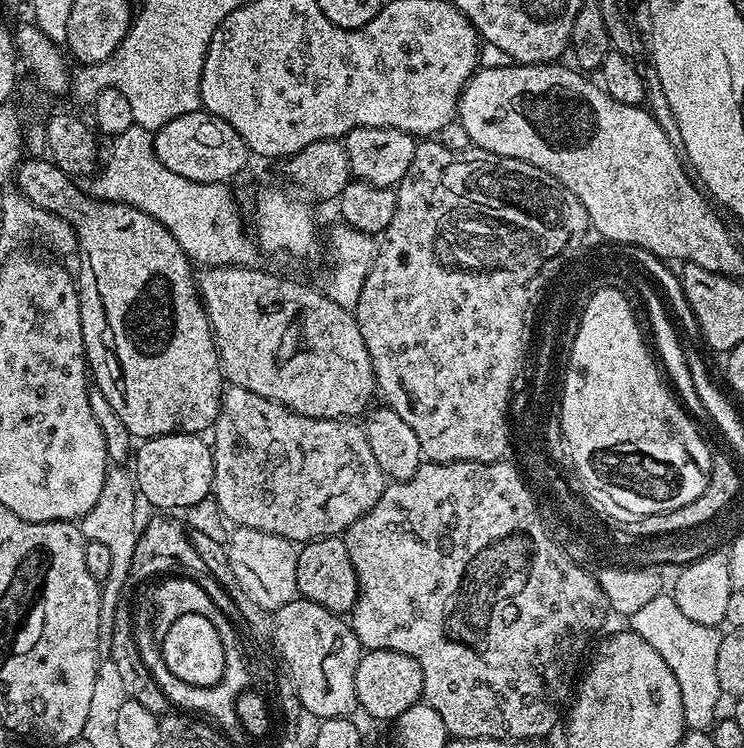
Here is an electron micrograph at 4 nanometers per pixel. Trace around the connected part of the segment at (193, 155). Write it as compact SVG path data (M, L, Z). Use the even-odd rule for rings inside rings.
M180 116L161 127L153 137L156 157L168 170L203 184L231 181L248 164L240 135L228 123L215 118L200 120L198 116Z

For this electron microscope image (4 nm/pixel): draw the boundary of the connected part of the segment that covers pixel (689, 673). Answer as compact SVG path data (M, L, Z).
M661 594L648 602L642 610L630 617L632 630L640 635L657 654L664 659L666 666L674 674L682 694L684 723L691 731L708 732L722 693L718 682L718 650L722 639L719 627L702 626L686 618L682 610L673 602L671 595Z

